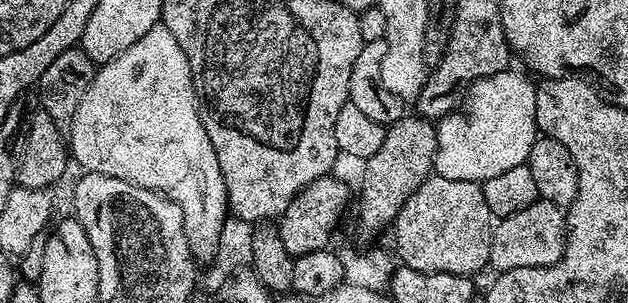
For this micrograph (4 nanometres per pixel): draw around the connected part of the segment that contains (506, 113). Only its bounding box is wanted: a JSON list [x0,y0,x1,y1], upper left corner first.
[433,70,539,182]

